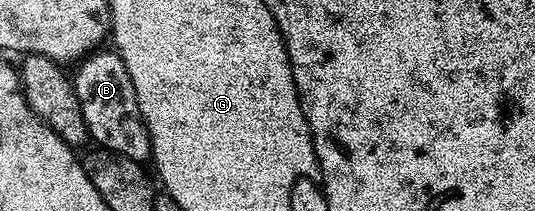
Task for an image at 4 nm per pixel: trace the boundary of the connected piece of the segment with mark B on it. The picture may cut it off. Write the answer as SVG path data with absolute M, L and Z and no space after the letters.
M96 50L78 61L76 72L73 72L73 83L77 102L81 102L81 118L85 118L88 137L101 148L121 154L125 158L133 158L138 164L146 165L151 158L151 139L147 133L147 123L143 120L141 110L137 106L137 90L133 90L133 78L129 78L129 70L125 70L125 62L121 62L118 52L114 50Z

